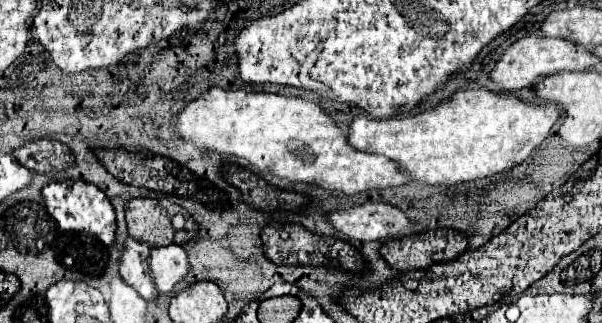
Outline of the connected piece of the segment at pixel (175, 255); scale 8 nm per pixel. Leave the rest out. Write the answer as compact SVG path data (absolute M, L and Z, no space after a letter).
M181 245L153 247L149 255L149 269L157 291L169 293L173 285L179 283L189 271L187 253Z

